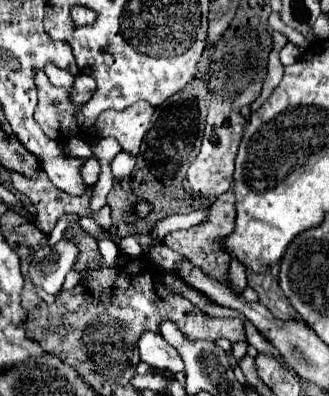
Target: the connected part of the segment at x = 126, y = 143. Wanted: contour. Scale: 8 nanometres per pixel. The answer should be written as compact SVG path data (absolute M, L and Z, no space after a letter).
M137 101L131 109L123 113L105 111L97 121L99 137L115 137L121 143L123 151L137 155L139 145L149 131L149 121L153 113L155 109L147 101Z

